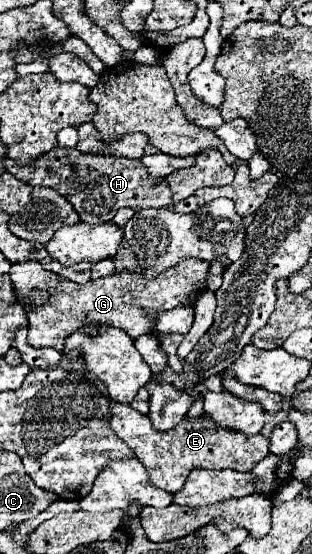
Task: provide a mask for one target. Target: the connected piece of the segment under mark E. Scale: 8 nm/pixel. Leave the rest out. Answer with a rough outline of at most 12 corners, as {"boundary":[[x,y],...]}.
{"boundary":[[111,402],[111,430],[151,484],[179,492],[195,468],[249,472],[269,438],[185,418],[169,432]]}

